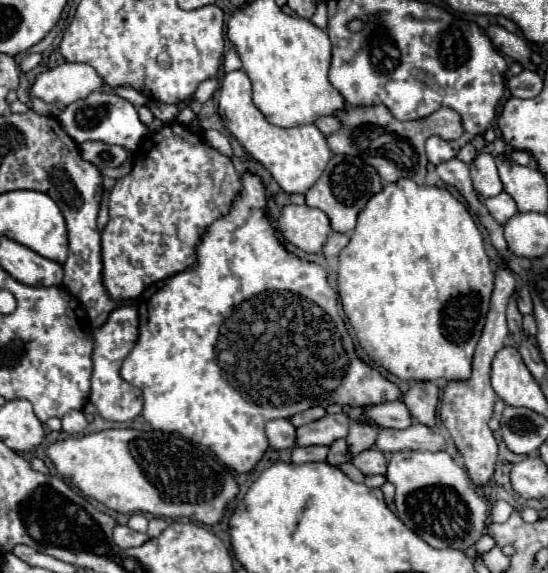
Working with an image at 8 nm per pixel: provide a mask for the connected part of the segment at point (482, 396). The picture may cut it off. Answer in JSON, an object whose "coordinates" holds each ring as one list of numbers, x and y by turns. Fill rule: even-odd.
{"coordinates":[[501,262,495,270,495,288,491,294,491,304,489,304,489,314,485,320,485,328,481,334,481,340,475,348,475,356,473,356,473,374,469,380,463,382,449,382,441,400,441,420,447,426,453,444,457,446,457,450,463,456,463,464,471,476,471,480,477,486,483,486,485,482,489,482,493,478,493,470,495,470,495,460,497,460,497,442,493,432,489,430,487,422,493,414,493,404,495,404,495,390,489,382,489,372,491,372,491,362,495,358,495,354,505,346,505,338,507,338,507,322,505,322,505,310,507,310,507,302,509,296,515,290,515,278,513,272,507,268,505,262]]}

